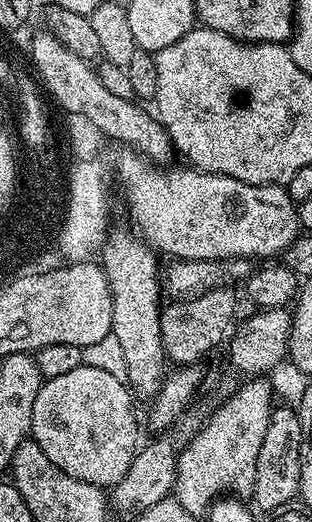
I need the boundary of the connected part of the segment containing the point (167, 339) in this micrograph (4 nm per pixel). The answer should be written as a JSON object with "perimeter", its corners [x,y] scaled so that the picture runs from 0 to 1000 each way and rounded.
{"perimeter":[[[699,550],[667,554],[625,569],[558,575],[516,594],[519,657],[532,686],[567,703],[619,703],[644,692],[692,661],[718,663],[753,623],[747,598],[766,575],[744,552]]]}

